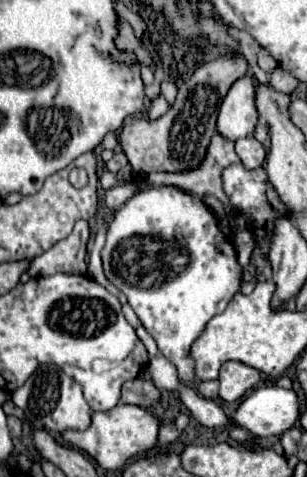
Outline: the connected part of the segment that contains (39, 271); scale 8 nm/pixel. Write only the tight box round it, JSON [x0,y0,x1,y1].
[27,220,89,278]

